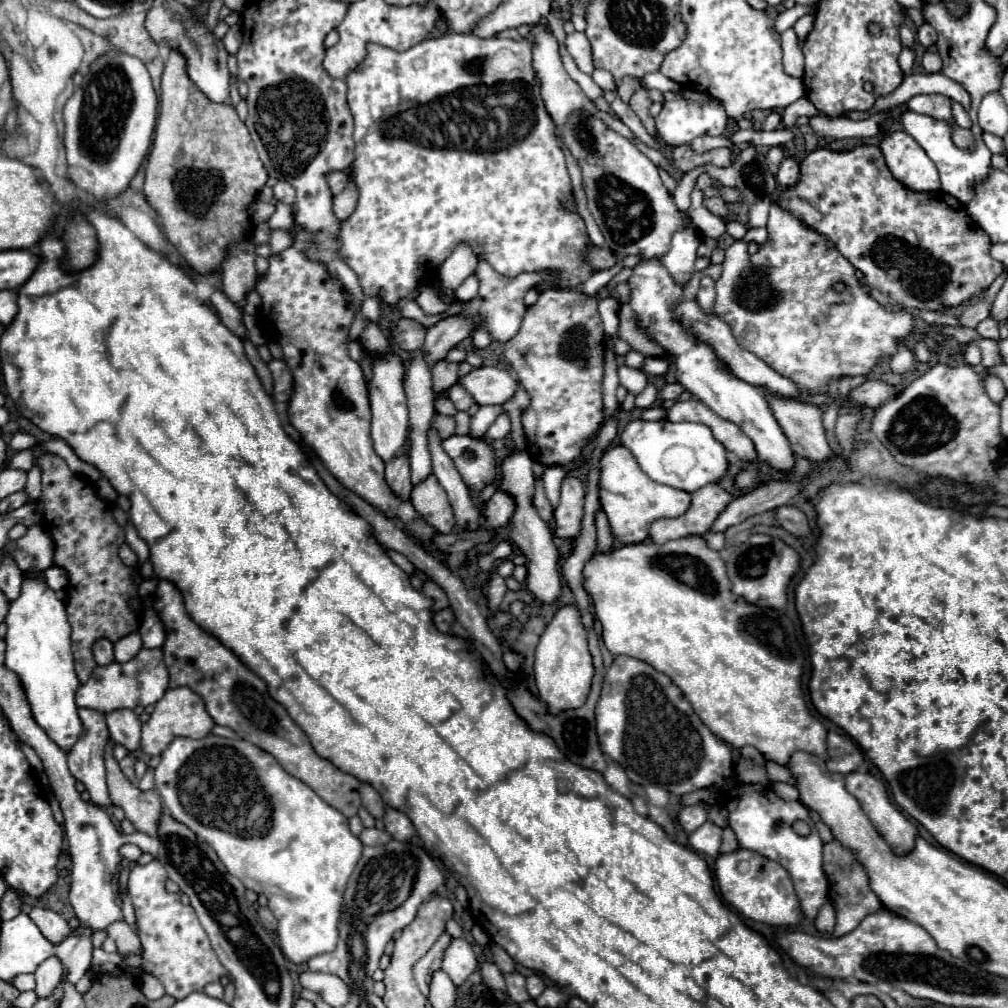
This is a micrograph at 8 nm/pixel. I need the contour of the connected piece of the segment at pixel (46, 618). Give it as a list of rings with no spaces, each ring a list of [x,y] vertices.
[[[33,569],[23,573],[21,593],[15,601],[11,601],[5,623],[9,627],[5,635],[5,665],[19,675],[35,721],[63,751],[69,751],[83,735],[83,725],[75,705],[79,679],[73,667],[69,641],[71,627],[65,615],[65,605],[57,593],[45,585],[43,571]]]

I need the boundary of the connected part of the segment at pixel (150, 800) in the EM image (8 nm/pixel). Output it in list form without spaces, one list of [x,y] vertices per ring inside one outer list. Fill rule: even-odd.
[[[113,741],[105,745],[105,769],[107,769],[107,785],[113,799],[113,805],[119,805],[125,811],[125,817],[135,825],[137,831],[155,835],[157,821],[161,817],[163,803],[155,791],[137,789],[119,769],[117,759],[113,757]]]

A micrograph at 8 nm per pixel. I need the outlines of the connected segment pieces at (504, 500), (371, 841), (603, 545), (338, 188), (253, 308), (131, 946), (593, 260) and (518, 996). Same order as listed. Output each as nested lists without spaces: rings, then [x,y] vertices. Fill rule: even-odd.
[[[501,489],[495,491],[495,495],[485,503],[483,509],[487,527],[491,529],[501,529],[509,523],[509,519],[513,517],[513,497],[509,497],[509,493],[501,493]]]
[[[363,829],[359,839],[363,845],[385,845],[391,841],[391,835],[381,829]]]
[[[599,509],[595,513],[595,527],[597,527],[597,549],[595,553],[611,553],[615,549],[615,541],[613,541],[613,535],[611,535],[611,527],[609,527],[609,521],[603,513],[603,509]]]
[[[335,171],[335,173],[329,175],[329,187],[331,187],[333,195],[341,193],[347,183],[349,183],[349,173],[347,171]]]
[[[251,291],[251,293],[247,295],[247,305],[243,307],[243,313],[255,315],[255,313],[259,311],[259,307],[261,307],[261,295],[259,295],[257,291]]]
[[[116,921],[107,927],[107,935],[111,939],[115,939],[119,955],[127,955],[127,953],[141,953],[141,943],[137,939],[137,935],[133,933],[133,929],[127,925],[125,921]]]
[[[591,247],[589,253],[589,263],[601,271],[601,269],[611,269],[615,265],[615,255],[609,249],[601,249],[601,247]]]
[[[505,973],[505,983],[507,983],[507,991],[509,991],[509,995],[515,1003],[529,1001],[529,993],[527,993],[527,987],[525,987],[525,975]]]

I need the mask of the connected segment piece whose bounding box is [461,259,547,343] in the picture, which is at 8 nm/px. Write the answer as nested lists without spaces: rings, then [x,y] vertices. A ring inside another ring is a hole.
[[[479,259],[477,277],[479,277],[479,295],[473,301],[469,301],[461,313],[481,313],[481,317],[485,317],[485,321],[479,321],[477,329],[485,329],[491,335],[493,341],[505,343],[513,335],[517,335],[517,331],[521,327],[519,317],[523,317],[525,311],[527,311],[527,307],[523,303],[523,295],[527,293],[527,289],[531,289],[537,283],[545,281],[547,275],[545,273],[521,273],[515,279],[507,279],[507,277],[499,275],[497,271],[493,271],[489,263],[485,263],[483,259]]]

